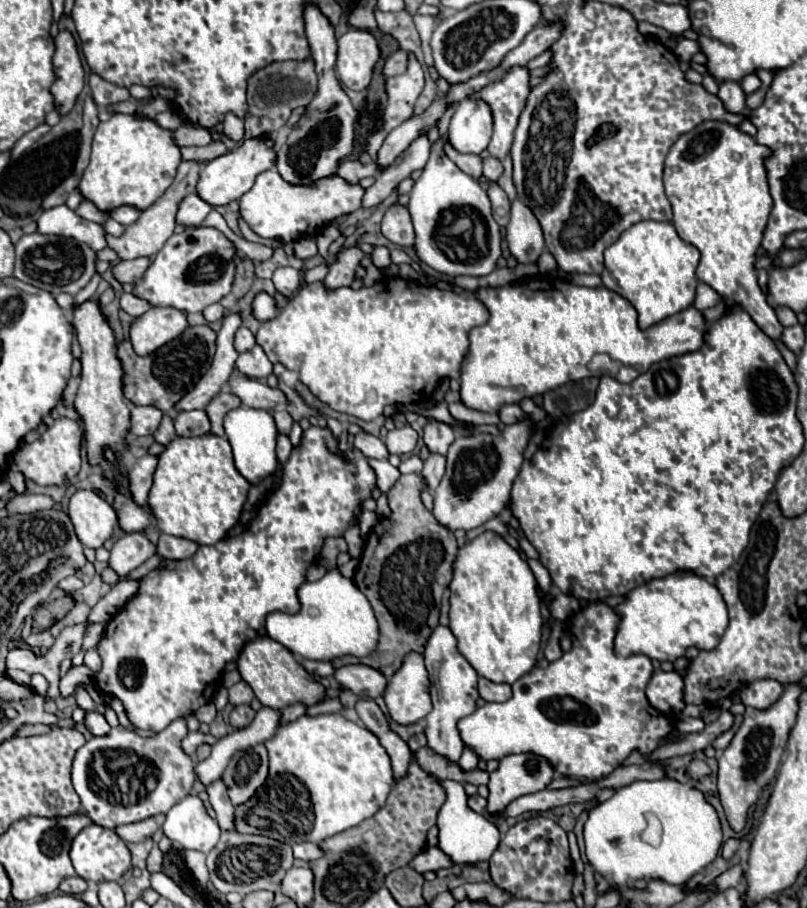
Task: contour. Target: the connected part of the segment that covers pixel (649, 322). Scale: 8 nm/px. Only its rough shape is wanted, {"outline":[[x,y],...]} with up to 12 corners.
{"outline":[[642,220],[604,250],[602,282],[646,330],[692,306],[700,252]]}

